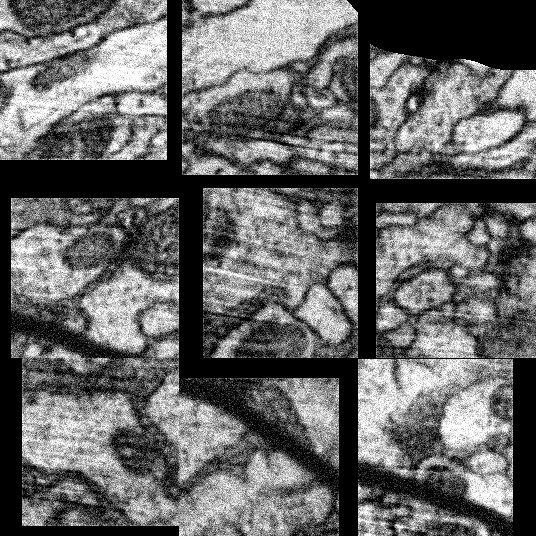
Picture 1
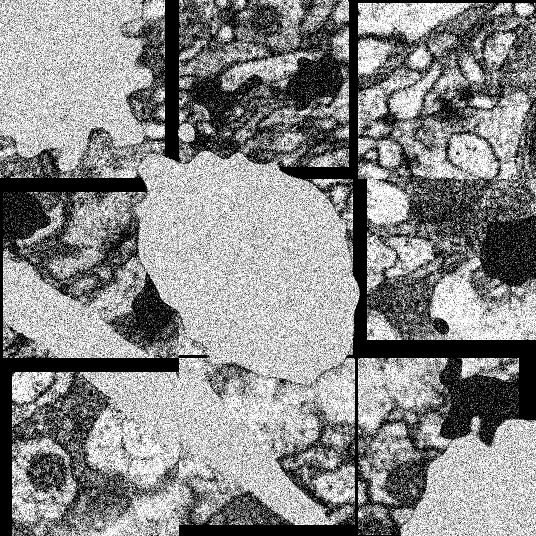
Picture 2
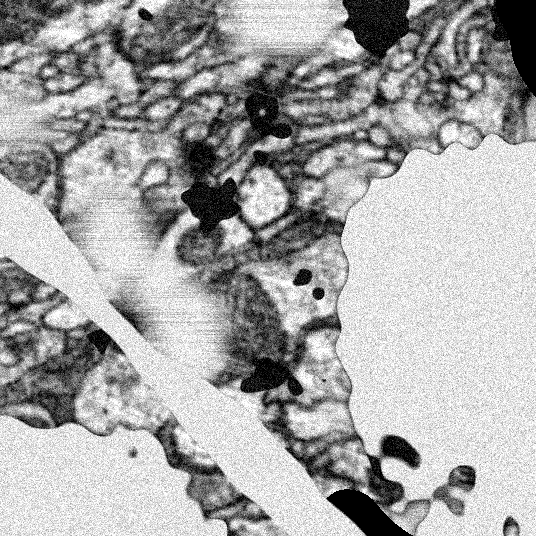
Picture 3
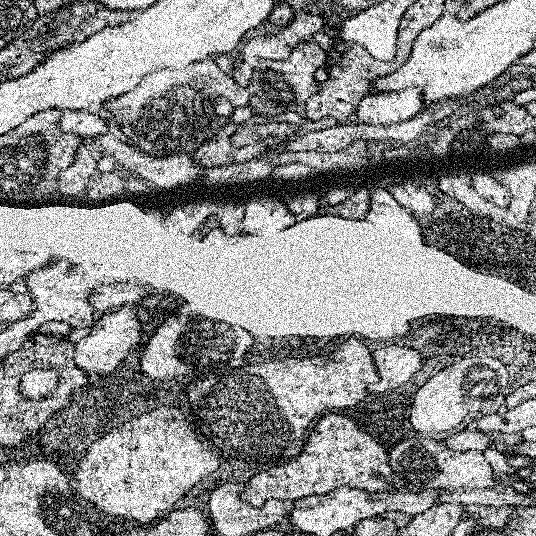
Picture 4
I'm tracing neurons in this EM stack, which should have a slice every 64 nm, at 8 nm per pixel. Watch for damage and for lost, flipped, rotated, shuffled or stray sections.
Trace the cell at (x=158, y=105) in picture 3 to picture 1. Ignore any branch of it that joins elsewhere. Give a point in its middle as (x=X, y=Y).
(x=266, y=170)

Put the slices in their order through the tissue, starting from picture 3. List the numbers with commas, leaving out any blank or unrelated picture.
3, 2, 4, 1

